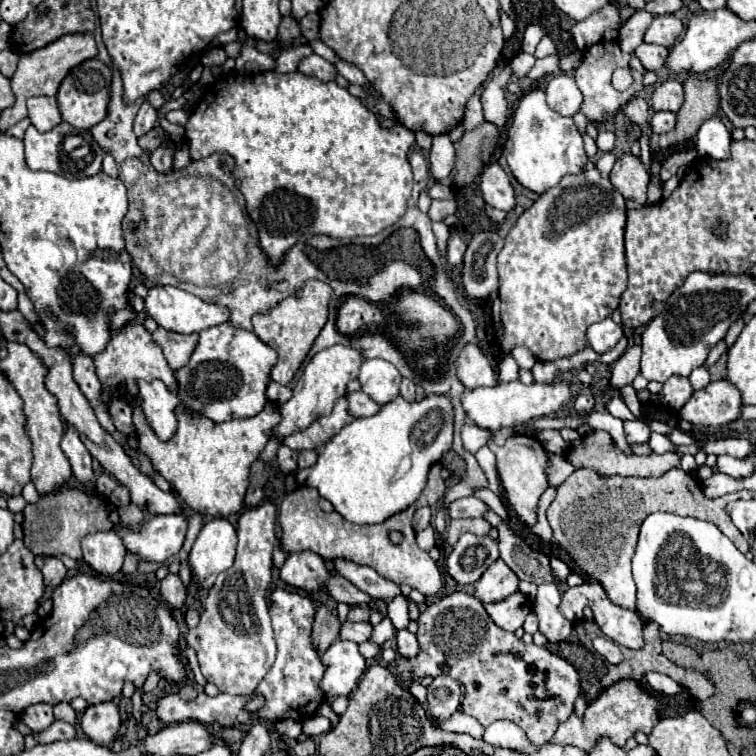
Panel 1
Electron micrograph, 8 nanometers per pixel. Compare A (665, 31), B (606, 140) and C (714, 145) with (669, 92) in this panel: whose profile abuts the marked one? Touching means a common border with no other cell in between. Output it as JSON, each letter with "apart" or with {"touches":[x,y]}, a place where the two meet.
{"A":"apart","B":"apart","C":"apart"}

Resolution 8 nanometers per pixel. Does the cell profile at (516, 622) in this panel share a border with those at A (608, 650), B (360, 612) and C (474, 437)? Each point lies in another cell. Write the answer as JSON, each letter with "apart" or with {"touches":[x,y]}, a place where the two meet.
{"A":"apart","B":"apart","C":"apart"}

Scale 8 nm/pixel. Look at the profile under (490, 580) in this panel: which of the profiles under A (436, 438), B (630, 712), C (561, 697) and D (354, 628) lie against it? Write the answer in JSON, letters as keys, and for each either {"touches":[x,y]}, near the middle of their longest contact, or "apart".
{"A":"apart","B":"apart","C":{"touches":[478,599]},"D":"apart"}

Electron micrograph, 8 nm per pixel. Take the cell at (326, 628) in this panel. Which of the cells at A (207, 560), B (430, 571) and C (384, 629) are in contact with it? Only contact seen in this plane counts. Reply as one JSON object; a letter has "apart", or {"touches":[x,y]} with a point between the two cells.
{"A":"apart","B":"apart","C":"apart"}

